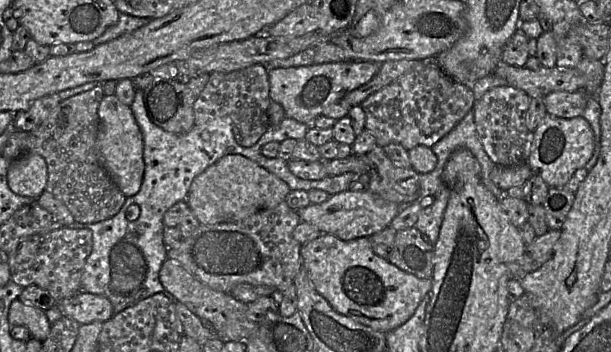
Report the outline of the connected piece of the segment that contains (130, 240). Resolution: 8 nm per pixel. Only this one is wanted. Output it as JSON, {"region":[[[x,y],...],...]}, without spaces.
{"region":[[[136,90],[131,109],[141,130],[144,143],[143,159],[145,168],[140,190],[137,194],[127,197],[120,211],[113,217],[96,223],[79,223],[74,221],[71,225],[71,228],[86,228],[92,232],[92,251],[87,257],[84,265],[79,292],[92,293],[106,297],[111,302],[115,314],[156,293],[165,294],[172,302],[177,300],[163,287],[159,279],[159,272],[163,262],[167,259],[168,250],[163,241],[163,231],[165,228],[163,216],[171,206],[179,201],[186,200],[194,178],[205,171],[209,166],[216,163],[223,156],[240,154],[251,159],[284,180],[292,191],[320,189],[328,192],[330,195],[335,195],[351,188],[358,188],[359,186],[360,175],[353,172],[335,176],[328,175],[320,180],[307,180],[294,175],[288,167],[287,160],[281,159],[278,156],[268,158],[262,154],[261,148],[268,142],[277,141],[281,143],[286,139],[305,139],[306,133],[312,125],[301,123],[295,119],[286,117],[279,125],[269,125],[258,142],[250,147],[243,147],[237,143],[233,135],[232,120],[230,117],[224,116],[201,125],[194,125],[192,129],[185,133],[172,133],[158,127],[149,119],[143,103],[142,90]]]}

